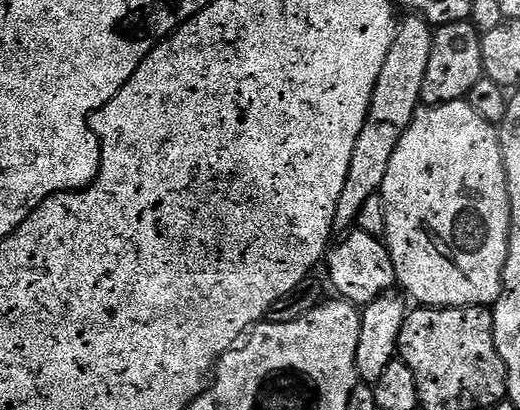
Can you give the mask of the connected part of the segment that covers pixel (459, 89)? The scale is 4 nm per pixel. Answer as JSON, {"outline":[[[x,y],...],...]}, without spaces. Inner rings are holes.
{"outline":[[[464,20],[437,26],[434,29],[434,38],[432,39],[432,59],[428,59],[428,71],[424,75],[421,104],[426,107],[446,105],[450,101],[461,101],[469,98],[470,94],[479,88],[480,82],[483,80],[483,67],[482,33],[474,24],[469,20]]]}

